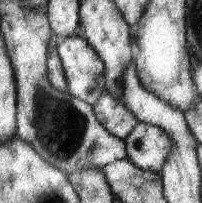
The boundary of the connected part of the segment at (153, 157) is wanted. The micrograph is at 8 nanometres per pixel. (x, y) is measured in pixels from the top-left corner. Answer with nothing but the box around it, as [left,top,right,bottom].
[125,121,175,174]

